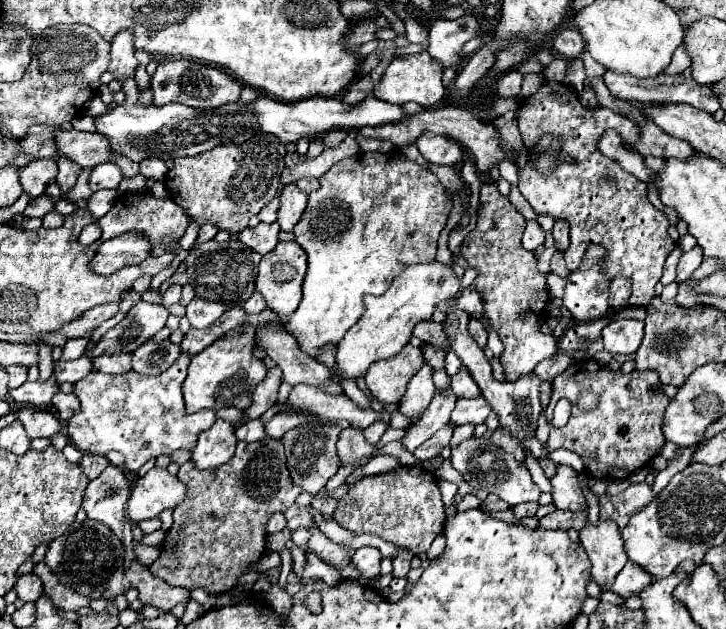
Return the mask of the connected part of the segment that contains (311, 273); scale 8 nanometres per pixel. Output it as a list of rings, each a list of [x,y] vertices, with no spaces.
[[[397,150],[363,152],[345,158],[333,164],[319,182],[319,190],[309,194],[307,208],[293,230],[295,242],[307,252],[307,274],[303,280],[301,304],[285,324],[285,330],[295,336],[299,348],[313,358],[319,358],[325,346],[335,346],[363,316],[363,296],[385,294],[405,266],[429,264],[435,260],[437,240],[453,206],[437,176]]]

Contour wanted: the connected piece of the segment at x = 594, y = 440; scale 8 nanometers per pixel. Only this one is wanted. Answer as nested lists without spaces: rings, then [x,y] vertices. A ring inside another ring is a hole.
[[[577,360],[563,374],[553,380],[553,394],[549,406],[545,408],[547,420],[553,418],[553,406],[559,398],[573,402],[571,418],[563,427],[550,432],[545,444],[547,452],[565,448],[577,452],[583,458],[585,472],[595,480],[627,480],[635,470],[649,466],[651,460],[661,452],[665,436],[661,432],[663,414],[669,404],[669,398],[661,390],[661,380],[655,372],[613,372],[597,364],[595,360]],[[581,390],[591,390],[599,396],[599,404],[593,410],[581,410],[577,398]]]

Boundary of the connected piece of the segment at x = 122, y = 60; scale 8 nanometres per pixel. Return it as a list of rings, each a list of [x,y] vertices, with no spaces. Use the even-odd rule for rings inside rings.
[[[121,30],[119,34],[115,34],[115,40],[111,40],[111,66],[109,66],[109,70],[115,74],[117,80],[121,80],[121,76],[135,74],[135,68],[139,62],[135,60],[133,52],[135,52],[133,32]]]

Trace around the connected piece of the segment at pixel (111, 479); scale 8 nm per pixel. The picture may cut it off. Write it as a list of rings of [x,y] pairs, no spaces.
[[[107,466],[105,472],[101,472],[101,476],[91,480],[87,484],[85,496],[83,496],[83,510],[87,512],[87,518],[103,522],[121,540],[123,550],[125,550],[125,564],[123,564],[125,568],[129,568],[135,562],[135,552],[133,552],[133,542],[135,540],[133,540],[133,534],[131,534],[131,520],[125,512],[127,500],[129,500],[129,482],[125,478],[125,472],[117,466]]]

